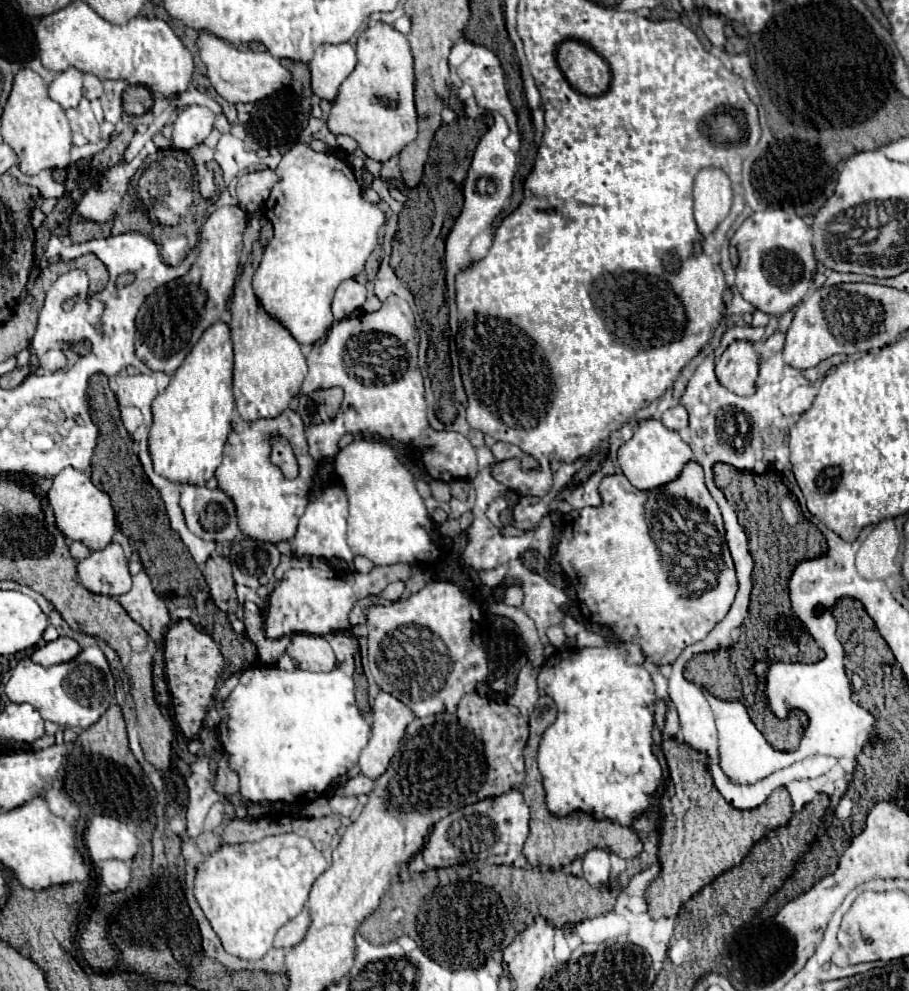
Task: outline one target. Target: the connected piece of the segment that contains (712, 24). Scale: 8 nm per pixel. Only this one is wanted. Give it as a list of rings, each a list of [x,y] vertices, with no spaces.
[[[703,15],[703,19],[701,19],[703,33],[719,49],[725,49],[725,41],[727,41],[725,33],[723,33],[723,27],[725,27],[725,23],[723,23],[723,17],[719,17],[719,15],[717,17],[715,15]]]

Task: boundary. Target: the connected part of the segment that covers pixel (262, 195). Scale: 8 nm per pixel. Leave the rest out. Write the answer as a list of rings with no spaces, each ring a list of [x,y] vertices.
[[[271,169],[247,173],[237,181],[237,199],[245,211],[259,211],[267,201],[269,189],[275,183],[275,173]]]

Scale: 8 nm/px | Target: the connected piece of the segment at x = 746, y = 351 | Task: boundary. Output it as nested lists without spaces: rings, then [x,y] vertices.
[[[735,341],[727,347],[715,365],[715,375],[723,387],[735,395],[747,397],[755,393],[755,379],[759,369],[759,357],[747,341]]]

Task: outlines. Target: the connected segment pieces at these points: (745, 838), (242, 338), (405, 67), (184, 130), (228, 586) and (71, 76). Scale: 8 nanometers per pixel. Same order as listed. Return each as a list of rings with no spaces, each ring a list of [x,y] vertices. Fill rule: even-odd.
[[[674,738],[666,739],[662,752],[669,768],[669,779],[660,801],[662,812],[659,825],[659,861],[661,871],[655,881],[647,887],[645,899],[649,915],[659,917],[677,917],[681,905],[691,899],[699,889],[709,885],[717,873],[729,871],[733,865],[739,865],[749,849],[769,831],[785,827],[793,815],[791,799],[785,787],[775,789],[769,799],[751,811],[739,811],[731,807],[707,775],[705,755],[691,749],[687,744],[680,744]],[[703,755],[703,759],[699,759]],[[719,839],[719,855],[717,843]],[[719,857],[719,869],[715,869]]]
[[[247,261],[243,273],[237,281],[235,295],[231,301],[231,339],[235,349],[235,367],[233,367],[233,393],[237,409],[243,419],[253,421],[261,417],[277,417],[289,405],[289,401],[299,393],[301,383],[307,375],[307,363],[301,353],[299,343],[287,331],[287,327],[271,317],[255,297],[251,287],[251,277],[259,261]]]
[[[397,7],[395,10],[395,15],[397,15],[397,19],[395,19],[395,23],[393,25],[387,25],[389,23],[385,23],[385,21],[375,21],[375,19],[371,19],[373,15],[369,15],[363,23],[361,23],[361,27],[359,27],[359,31],[351,37],[351,44],[355,46],[356,55],[357,55],[357,67],[353,69],[353,73],[341,83],[341,87],[339,87],[339,95],[337,95],[337,99],[333,101],[333,107],[331,107],[331,113],[329,113],[329,119],[327,119],[327,127],[329,127],[329,131],[333,133],[333,135],[349,135],[349,137],[353,137],[355,141],[357,141],[357,145],[359,145],[359,149],[369,157],[369,159],[373,159],[373,161],[381,161],[381,163],[385,163],[385,161],[389,161],[391,157],[397,157],[399,153],[401,153],[401,149],[405,147],[405,145],[409,145],[415,137],[417,137],[417,111],[415,111],[415,97],[413,97],[413,93],[415,93],[415,75],[413,75],[413,51],[409,49],[409,39],[407,39],[407,35],[409,35],[409,31],[411,31],[411,17],[407,15],[407,11],[404,10],[403,7]],[[395,27],[409,27],[409,31],[407,33],[399,33]]]
[[[191,105],[179,111],[173,125],[171,147],[181,151],[191,151],[209,137],[213,125],[215,125],[215,113],[209,107]]]
[[[211,555],[203,567],[203,575],[205,581],[211,589],[211,597],[215,601],[215,605],[223,611],[229,613],[229,605],[237,605],[235,599],[235,583],[231,577],[231,563],[229,559],[221,557],[221,555]]]
[[[75,67],[61,71],[49,85],[49,97],[53,101],[57,101],[63,109],[75,107],[83,97],[83,77],[85,77],[85,73],[81,73]]]

